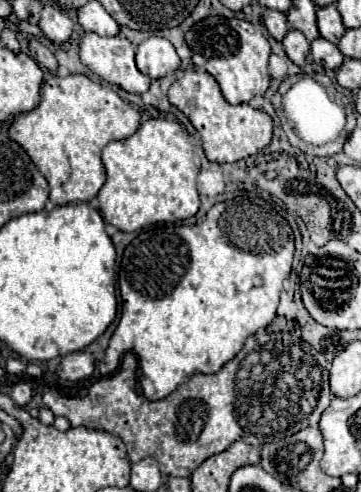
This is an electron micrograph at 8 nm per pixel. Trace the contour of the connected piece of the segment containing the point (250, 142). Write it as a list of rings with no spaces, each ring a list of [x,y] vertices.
[[[203,68],[185,70],[169,88],[169,102],[177,106],[195,126],[195,130],[201,136],[205,156],[211,162],[237,162],[241,158],[257,154],[261,148],[265,148],[271,142],[273,132],[273,120],[267,112],[255,110],[249,104],[229,104],[221,90],[217,80]]]

